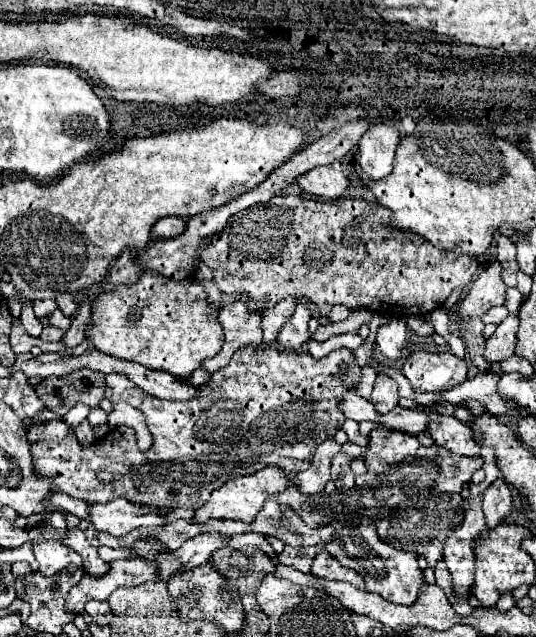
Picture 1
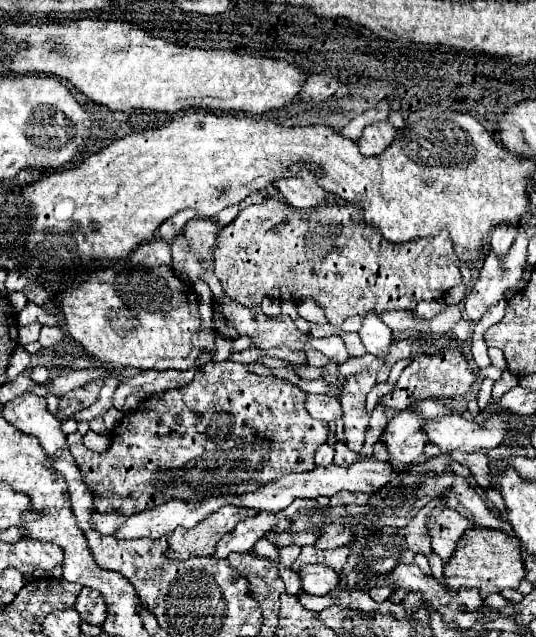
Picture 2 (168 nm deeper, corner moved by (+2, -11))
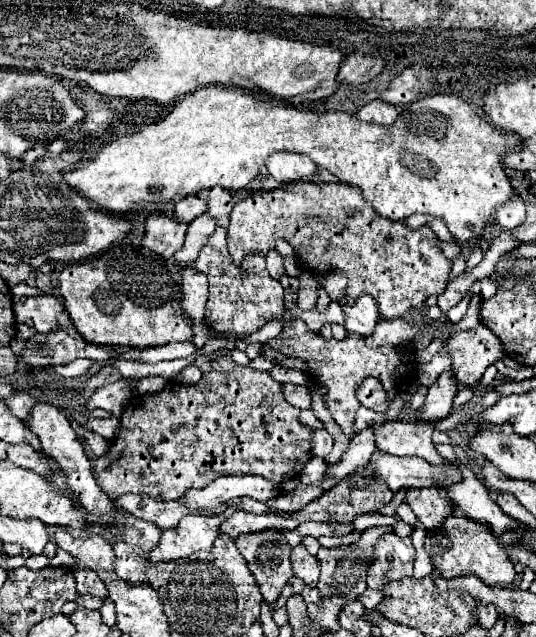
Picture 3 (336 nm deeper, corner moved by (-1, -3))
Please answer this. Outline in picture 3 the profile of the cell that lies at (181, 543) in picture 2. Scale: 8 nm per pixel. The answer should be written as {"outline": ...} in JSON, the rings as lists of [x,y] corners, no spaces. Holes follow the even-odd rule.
{"outline":[[[189,514],[175,528],[163,530],[159,546],[149,554],[151,562],[179,560],[193,552],[213,550],[215,538],[219,538],[219,516]]]}

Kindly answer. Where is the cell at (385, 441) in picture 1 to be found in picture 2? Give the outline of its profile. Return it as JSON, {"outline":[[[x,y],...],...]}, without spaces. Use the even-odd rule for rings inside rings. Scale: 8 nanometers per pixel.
{"outline":[[[404,408],[404,412],[398,412],[398,416],[388,422],[384,440],[394,468],[422,462],[424,446],[428,444],[428,436],[424,436],[424,418],[418,416],[414,408]]]}

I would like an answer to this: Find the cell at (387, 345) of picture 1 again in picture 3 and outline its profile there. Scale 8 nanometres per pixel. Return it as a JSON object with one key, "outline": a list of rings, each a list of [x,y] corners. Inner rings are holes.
{"outline":[[[345,296],[339,298],[339,304],[345,310],[345,328],[349,334],[361,334],[371,336],[375,332],[375,326],[379,322],[379,304],[373,296],[361,296],[355,306],[345,306]]]}

